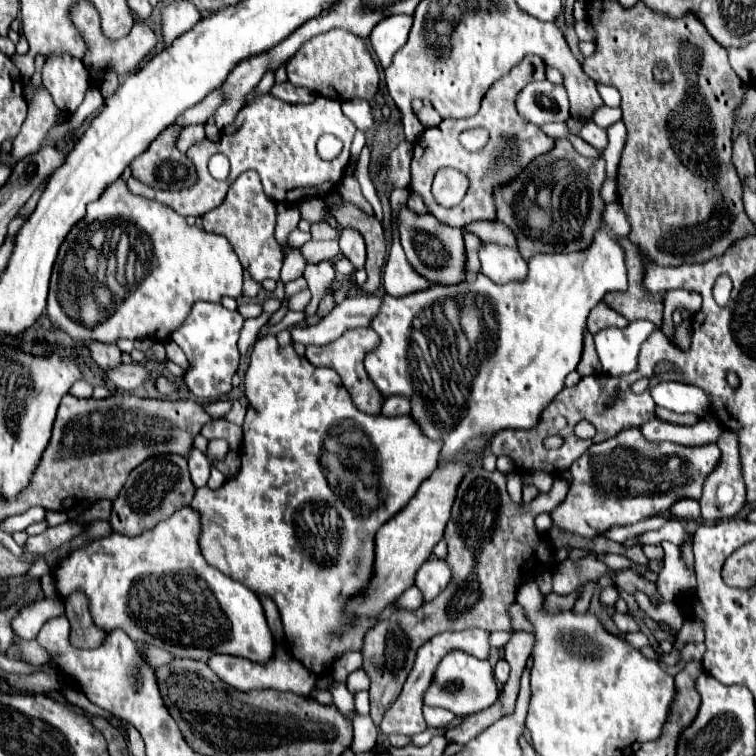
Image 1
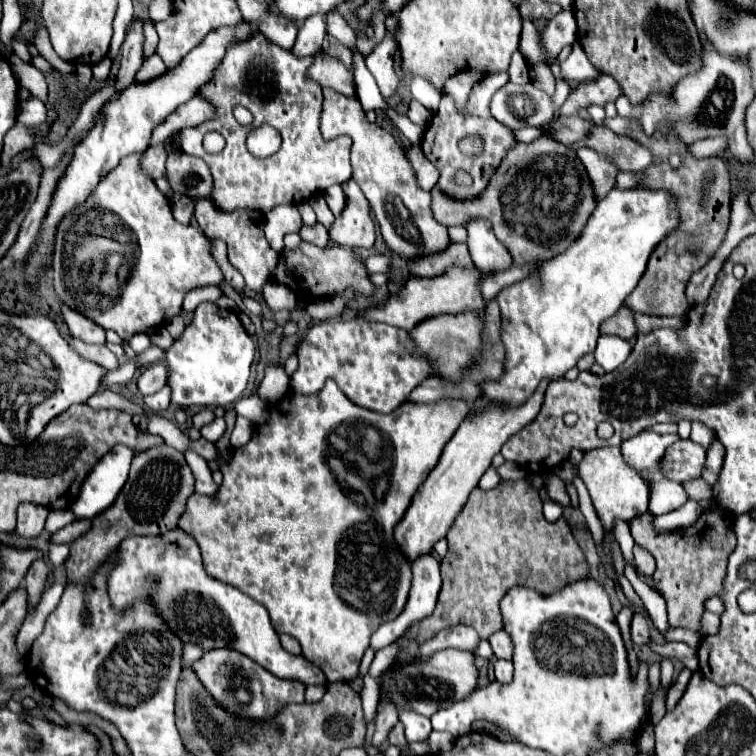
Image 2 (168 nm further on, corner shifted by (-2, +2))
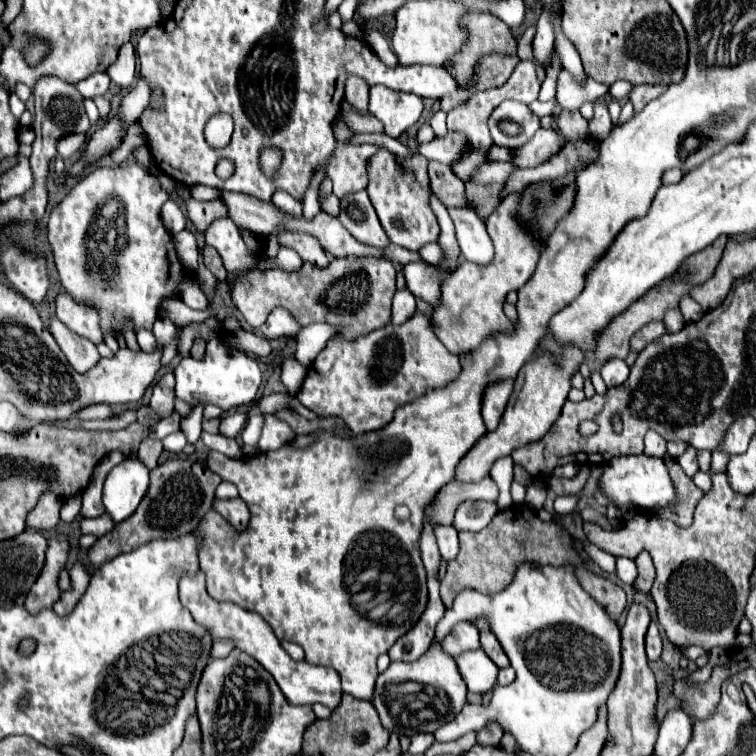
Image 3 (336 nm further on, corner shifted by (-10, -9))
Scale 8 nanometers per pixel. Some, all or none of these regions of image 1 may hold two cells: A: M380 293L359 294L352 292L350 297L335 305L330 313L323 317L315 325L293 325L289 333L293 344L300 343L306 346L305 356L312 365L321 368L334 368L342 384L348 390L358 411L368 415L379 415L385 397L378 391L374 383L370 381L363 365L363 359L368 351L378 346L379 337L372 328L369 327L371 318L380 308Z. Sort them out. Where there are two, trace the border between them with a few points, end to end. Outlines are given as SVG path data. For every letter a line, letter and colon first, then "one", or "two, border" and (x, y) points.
A: two, border (368, 326), (350, 327), (332, 341), (321, 345), (309, 344), (306, 346)

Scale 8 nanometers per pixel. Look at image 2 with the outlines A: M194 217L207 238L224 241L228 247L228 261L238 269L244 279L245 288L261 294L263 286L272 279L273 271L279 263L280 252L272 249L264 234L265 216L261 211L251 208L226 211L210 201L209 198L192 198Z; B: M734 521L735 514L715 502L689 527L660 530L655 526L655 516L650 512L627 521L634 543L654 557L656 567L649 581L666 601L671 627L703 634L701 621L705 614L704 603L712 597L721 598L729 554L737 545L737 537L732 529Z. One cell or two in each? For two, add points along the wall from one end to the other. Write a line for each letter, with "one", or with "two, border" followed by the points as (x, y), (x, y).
A: one
B: one

